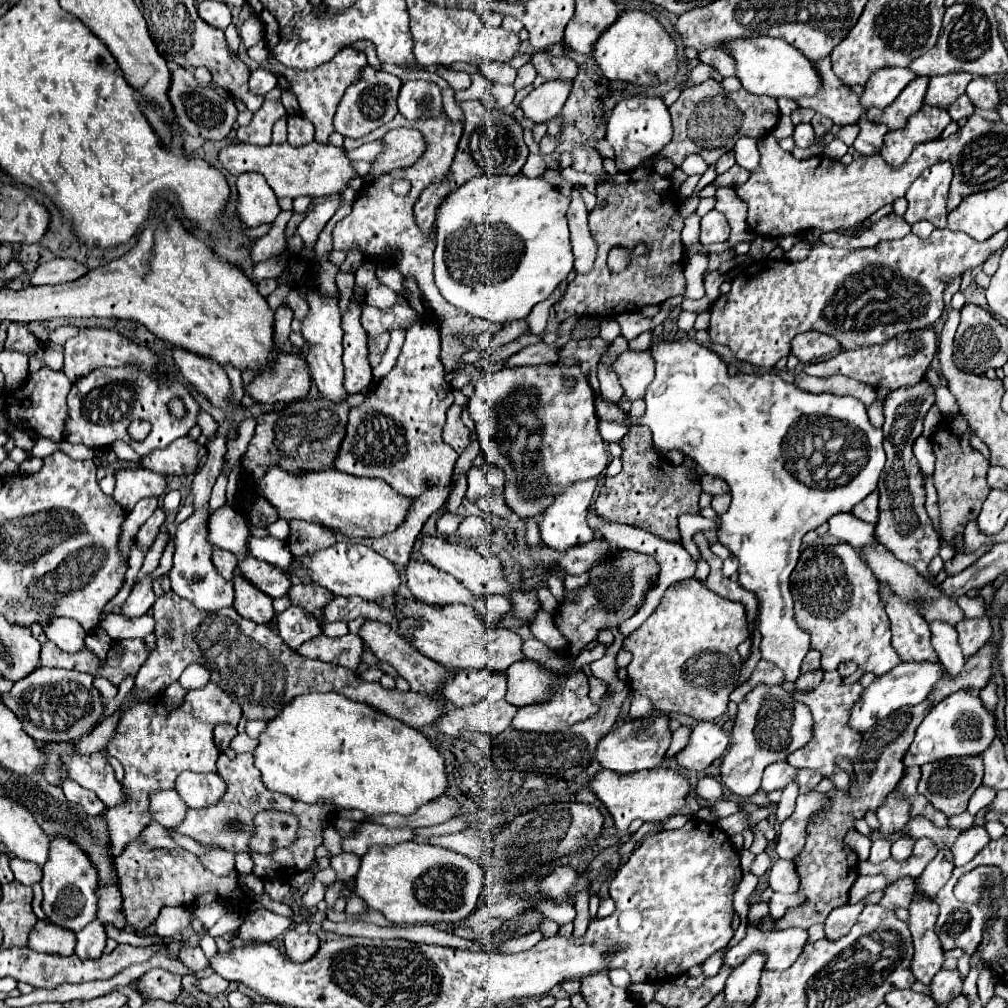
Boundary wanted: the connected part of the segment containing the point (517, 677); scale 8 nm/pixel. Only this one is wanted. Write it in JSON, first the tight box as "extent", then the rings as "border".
{"extent":[506,660,560,706],"border":[[[530,660],[514,662],[508,668],[508,694],[506,702],[514,706],[524,706],[534,700],[542,700],[550,695],[550,688],[560,685],[560,675],[546,670]]]}

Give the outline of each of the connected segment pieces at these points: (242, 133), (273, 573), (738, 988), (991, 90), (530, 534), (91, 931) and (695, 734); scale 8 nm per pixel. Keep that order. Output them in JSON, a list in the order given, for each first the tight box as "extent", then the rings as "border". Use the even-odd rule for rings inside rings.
[{"extent":[238,100,286,146],"border":[[[264,100],[262,108],[254,112],[252,122],[238,128],[238,140],[256,146],[268,146],[272,142],[272,126],[284,114],[286,110],[280,100]]]},{"extent":[238,558,292,598],"border":[[[244,558],[238,562],[238,574],[242,574],[250,584],[268,594],[270,598],[282,598],[288,594],[292,582],[280,568],[254,558]]]},{"extent":[724,952,766,1004],"border":[[[754,952],[750,954],[750,958],[746,958],[746,962],[742,962],[742,966],[736,966],[728,976],[728,982],[724,988],[726,1002],[752,1004],[758,998],[758,990],[760,990],[758,980],[764,970],[764,964],[766,964],[766,956],[762,952]]]},{"extent":[966,76,1000,110],"border":[[[976,76],[970,80],[968,88],[966,88],[966,96],[970,98],[970,102],[976,106],[976,108],[992,108],[996,110],[996,106],[1000,104],[1000,92],[998,88],[994,86],[994,82],[982,78],[982,76]]]},{"extent":[526,518,543,546],"border":[[[534,518],[526,520],[526,542],[530,546],[541,546],[543,544],[540,537],[540,532],[538,532],[538,524]]]},{"extent":[76,920,106,958],"border":[[[98,920],[86,924],[80,932],[76,932],[76,956],[86,958],[100,958],[106,946],[106,932]]]},{"extent":[676,722,730,772],"border":[[[696,722],[690,734],[690,742],[676,754],[680,768],[700,772],[720,758],[730,744],[730,738],[716,722]]]}]

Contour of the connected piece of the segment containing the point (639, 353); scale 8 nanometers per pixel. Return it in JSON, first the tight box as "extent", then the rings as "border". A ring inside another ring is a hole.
{"extent":[610,348,654,402],"border":[[[628,348],[622,354],[618,354],[610,368],[618,374],[618,380],[630,402],[644,398],[646,388],[654,378],[654,360],[650,358],[650,350]]]}

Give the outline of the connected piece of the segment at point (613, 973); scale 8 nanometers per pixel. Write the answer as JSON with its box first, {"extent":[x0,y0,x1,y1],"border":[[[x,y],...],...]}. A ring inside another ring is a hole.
{"extent":[608,969,631,988],"border":[[[624,969],[609,970],[608,976],[612,984],[621,988],[628,988],[631,985],[631,979],[628,972]]]}

